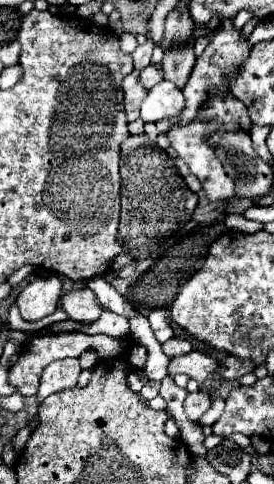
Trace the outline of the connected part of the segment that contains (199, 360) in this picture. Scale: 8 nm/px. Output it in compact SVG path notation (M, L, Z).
M189 351L185 355L173 357L169 363L169 375L175 377L179 373L193 377L199 385L203 385L203 381L209 377L209 373L213 375L217 367L217 361L209 355L203 355L199 351Z

